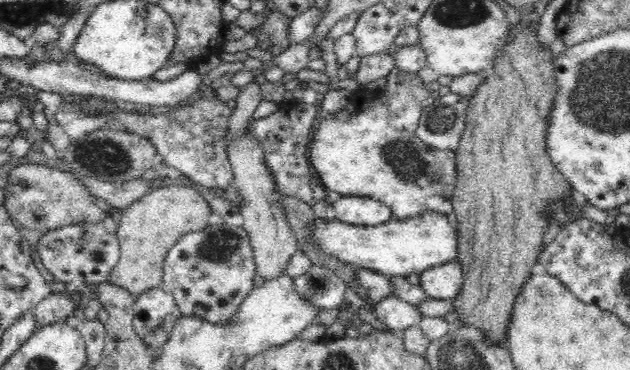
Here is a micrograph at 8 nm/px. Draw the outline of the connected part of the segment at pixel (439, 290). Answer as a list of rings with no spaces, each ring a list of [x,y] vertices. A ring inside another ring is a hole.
[[[457,259],[425,269],[420,276],[420,287],[427,297],[454,299],[458,297],[464,278]]]

